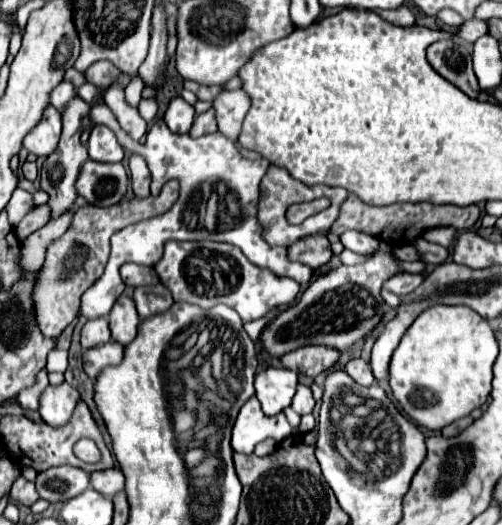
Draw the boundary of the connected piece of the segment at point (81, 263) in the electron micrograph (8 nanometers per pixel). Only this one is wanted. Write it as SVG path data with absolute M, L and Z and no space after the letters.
M167 181L159 197L149 195L145 199L137 199L133 195L125 197L113 207L87 205L75 211L71 227L63 233L63 237L49 243L45 263L37 273L37 287L33 287L33 309L37 311L37 327L41 327L43 335L57 339L65 331L65 327L77 317L81 295L97 281L97 277L101 277L107 265L111 251L109 237L127 225L165 213L177 201L177 197L177 181Z

